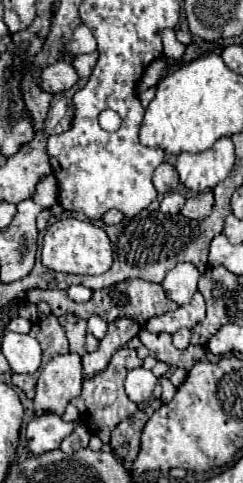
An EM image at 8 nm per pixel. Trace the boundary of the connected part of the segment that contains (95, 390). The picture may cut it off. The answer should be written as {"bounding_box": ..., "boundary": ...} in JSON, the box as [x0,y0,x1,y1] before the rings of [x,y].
{"bounding_box":[73,349,143,447],"boundary":[[[119,349],[119,351],[113,355],[109,367],[107,367],[103,373],[99,373],[97,377],[85,381],[81,395],[79,395],[77,399],[73,399],[73,405],[79,409],[81,419],[85,421],[85,425],[89,427],[89,431],[91,431],[93,435],[97,435],[97,437],[103,441],[105,447],[109,445],[109,437],[111,437],[113,427],[119,425],[121,421],[133,417],[135,411],[137,411],[137,405],[135,405],[133,401],[129,401],[129,397],[125,395],[123,381],[125,381],[125,375],[127,375],[131,369],[137,369],[142,365],[143,361],[139,359],[136,351],[133,351],[133,349]]]}

